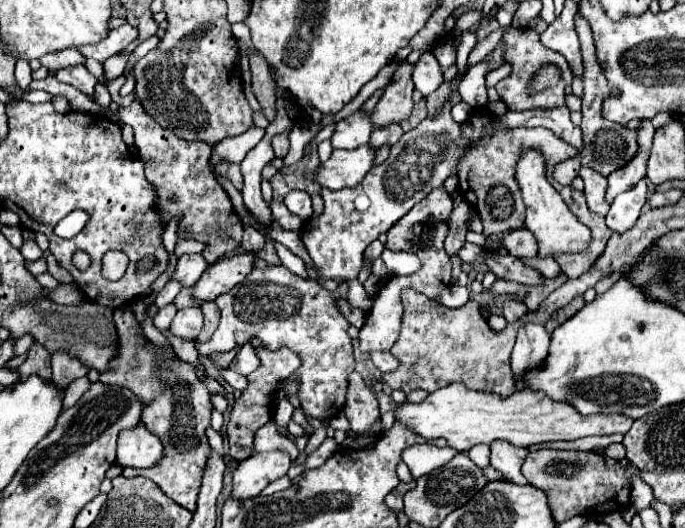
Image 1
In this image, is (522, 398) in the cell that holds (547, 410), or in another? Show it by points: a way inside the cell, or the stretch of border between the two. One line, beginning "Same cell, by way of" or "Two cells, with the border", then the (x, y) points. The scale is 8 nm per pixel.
Same cell, by way of (532, 410)

